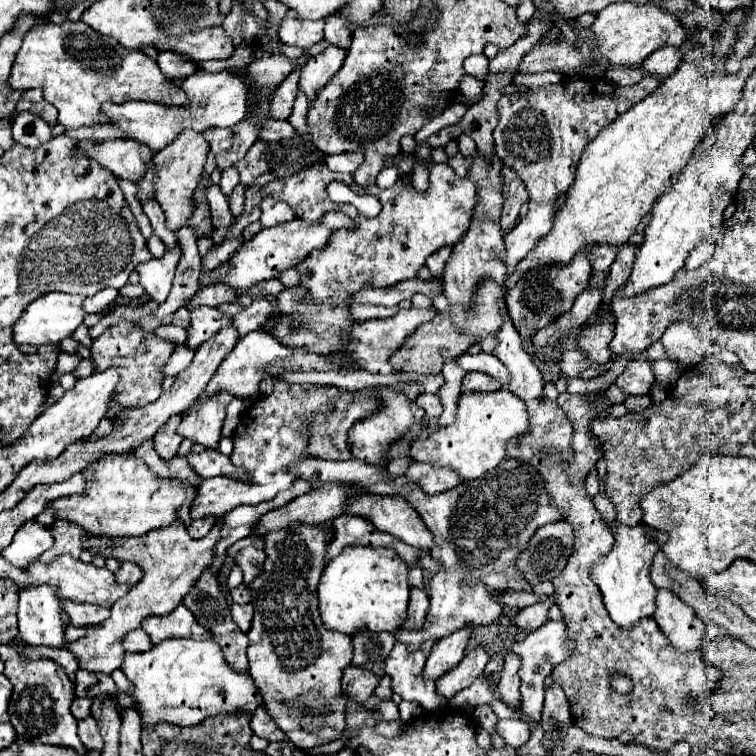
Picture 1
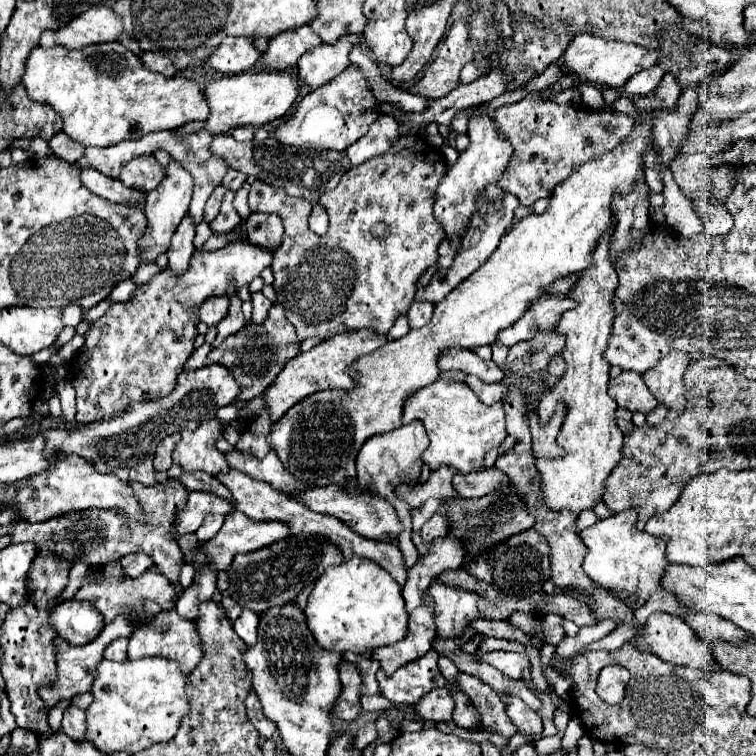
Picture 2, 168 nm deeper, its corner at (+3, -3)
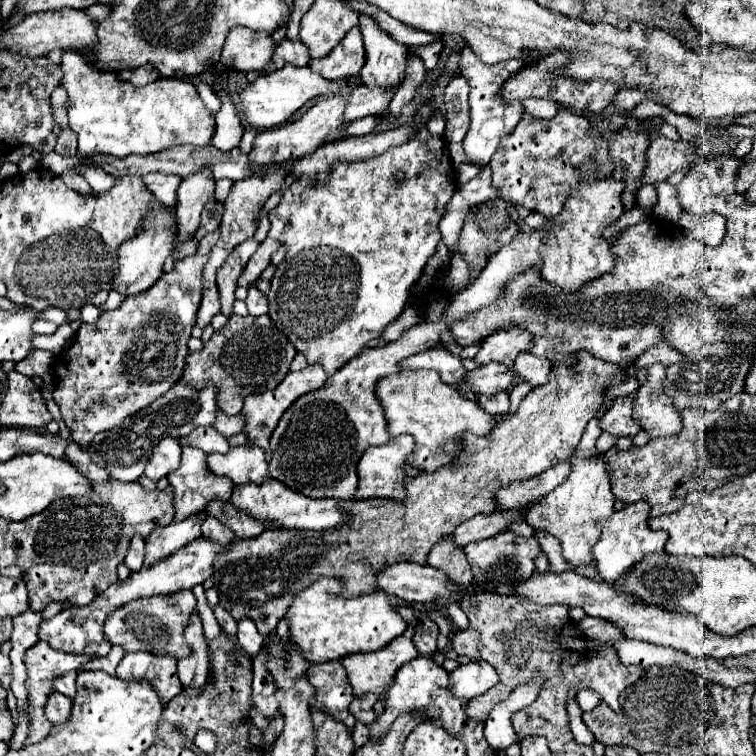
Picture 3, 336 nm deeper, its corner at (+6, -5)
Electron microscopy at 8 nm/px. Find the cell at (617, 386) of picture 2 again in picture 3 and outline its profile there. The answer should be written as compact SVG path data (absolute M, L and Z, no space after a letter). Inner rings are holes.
M632 397L614 399L614 405L600 419L602 431L614 437L634 437L640 431L640 425L632 419L632 407L634 407Z

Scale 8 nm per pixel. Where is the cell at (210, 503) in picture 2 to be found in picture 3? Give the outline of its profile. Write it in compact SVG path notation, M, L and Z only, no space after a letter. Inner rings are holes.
M206 513L192 515L184 521L170 523L166 527L154 529L148 539L146 539L146 557L144 557L144 567L150 567L152 563L158 563L160 559L168 557L180 547L186 547L192 543L192 539L198 539L202 535L200 523L206 519Z

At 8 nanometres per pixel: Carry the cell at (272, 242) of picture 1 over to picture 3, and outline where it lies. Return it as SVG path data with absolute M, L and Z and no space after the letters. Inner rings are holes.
M192 255L176 261L174 271L162 273L160 279L144 293L136 297L126 297L124 303L100 315L96 323L82 323L74 343L64 347L60 355L54 355L54 401L60 407L62 419L70 431L70 437L78 445L92 443L94 435L120 425L126 417L148 407L164 395L176 379L182 377L184 359L188 355L188 339L196 321L196 313L202 299L202 263L208 255Z

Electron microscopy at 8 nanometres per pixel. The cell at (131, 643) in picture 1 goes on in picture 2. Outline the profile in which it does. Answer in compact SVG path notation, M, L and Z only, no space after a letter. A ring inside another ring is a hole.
M119 637L117 641L113 641L113 643L105 649L105 659L125 661L125 659L127 659L127 645L129 645L129 639L127 639L127 637Z

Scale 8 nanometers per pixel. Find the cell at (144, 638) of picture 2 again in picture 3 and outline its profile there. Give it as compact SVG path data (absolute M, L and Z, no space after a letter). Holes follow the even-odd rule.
M126 653L116 667L116 677L124 681L140 679L148 683L160 695L160 703L164 707L182 691L176 673L176 661L172 657L160 657L152 653Z

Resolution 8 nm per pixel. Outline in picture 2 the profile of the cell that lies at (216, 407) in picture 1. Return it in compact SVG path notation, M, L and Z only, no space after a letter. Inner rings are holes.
M213 417L211 421L203 421L193 433L181 433L181 441L173 451L173 461L179 463L183 471L205 471L209 475L227 471L229 465L225 461L225 455L219 449L215 449L215 441L219 435L221 435L221 421L217 417Z

